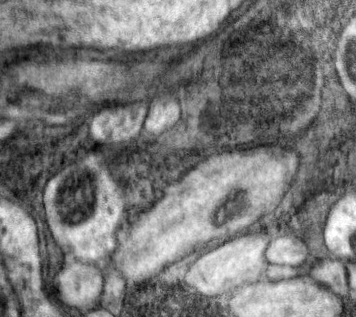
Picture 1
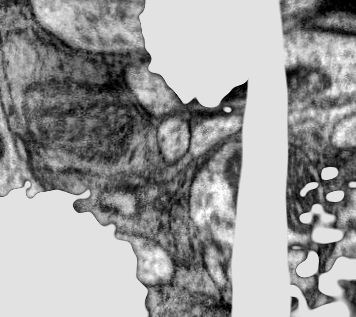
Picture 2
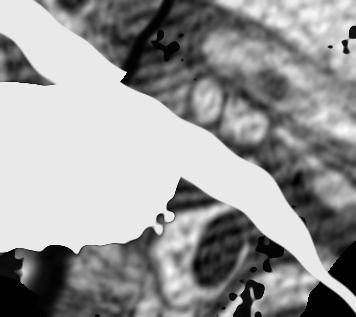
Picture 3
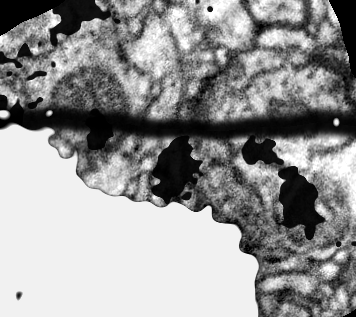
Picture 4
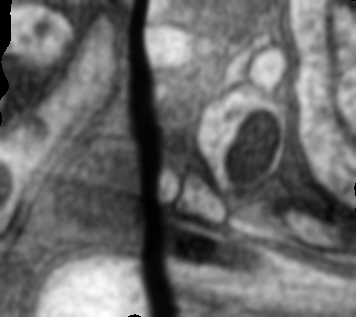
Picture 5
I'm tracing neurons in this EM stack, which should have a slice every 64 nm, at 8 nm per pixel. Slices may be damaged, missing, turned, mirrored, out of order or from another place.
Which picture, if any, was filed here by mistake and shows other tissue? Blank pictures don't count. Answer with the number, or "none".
4

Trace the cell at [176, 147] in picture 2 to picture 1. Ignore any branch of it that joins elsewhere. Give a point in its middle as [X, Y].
[164, 108]

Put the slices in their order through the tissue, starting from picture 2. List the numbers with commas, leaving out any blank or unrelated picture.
2, 5, 3, 1

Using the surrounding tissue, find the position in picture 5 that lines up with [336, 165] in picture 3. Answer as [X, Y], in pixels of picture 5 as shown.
[307, 246]

